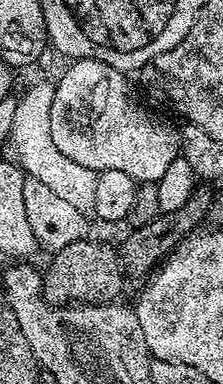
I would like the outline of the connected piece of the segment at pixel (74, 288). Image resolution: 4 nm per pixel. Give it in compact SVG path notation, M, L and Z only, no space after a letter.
M88 238L65 246L50 257L51 265L42 273L43 299L56 306L82 302L85 304L109 304L120 299L123 292L125 269L121 256L107 244Z

